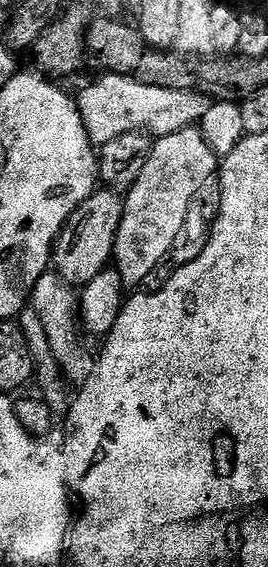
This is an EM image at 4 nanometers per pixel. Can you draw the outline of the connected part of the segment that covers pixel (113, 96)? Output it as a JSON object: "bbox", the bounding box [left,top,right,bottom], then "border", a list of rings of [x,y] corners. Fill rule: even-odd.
{"bbox":[75,73,212,147],"border":[[[105,73],[101,76],[101,79],[77,95],[75,101],[89,140],[97,147],[125,134],[146,132],[158,138],[192,128],[200,124],[212,105],[209,98],[197,91],[171,91],[163,87],[148,87],[147,84],[135,82],[133,77],[119,76],[117,73]]]}

